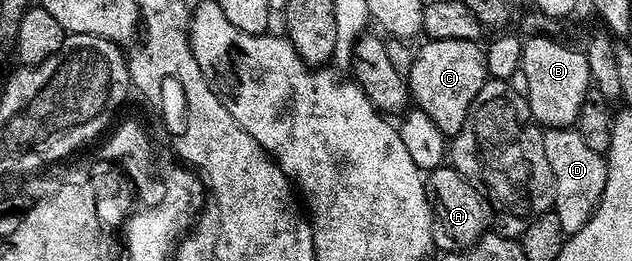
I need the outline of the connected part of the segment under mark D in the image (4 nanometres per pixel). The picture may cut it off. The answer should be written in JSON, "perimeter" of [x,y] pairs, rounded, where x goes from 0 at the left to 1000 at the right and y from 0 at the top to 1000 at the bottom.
{"perimeter":[[[869,487],[861,502],[864,617],[877,663],[880,770],[877,805],[883,847],[889,847],[894,904],[908,897],[943,812],[953,739],[959,724],[962,617],[951,582],[934,571],[927,540],[905,487]]]}

